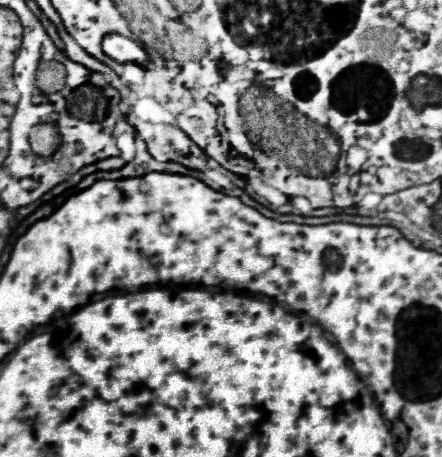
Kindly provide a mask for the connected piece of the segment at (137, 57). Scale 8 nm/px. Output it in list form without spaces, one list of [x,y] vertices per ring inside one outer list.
[[[107,34],[103,38],[103,52],[117,62],[145,64],[149,60],[147,52],[135,40],[121,34]]]

